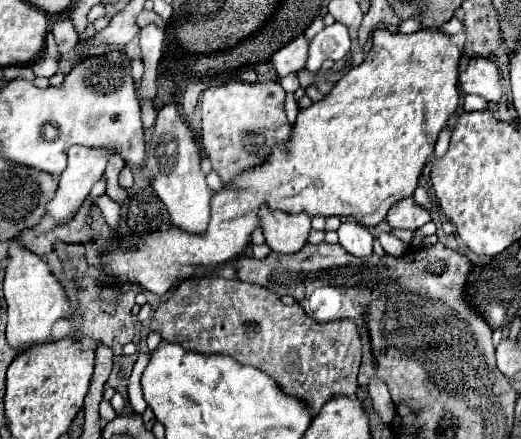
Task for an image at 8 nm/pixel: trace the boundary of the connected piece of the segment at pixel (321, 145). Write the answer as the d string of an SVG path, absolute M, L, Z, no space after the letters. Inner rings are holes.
M376 30L372 34L372 50L366 60L346 72L328 96L298 112L288 144L284 148L274 148L264 166L242 174L232 186L224 186L220 192L214 192L210 202L212 218L206 234L194 236L174 226L162 226L158 232L146 236L146 240L136 240L136 250L126 244L114 248L104 260L104 276L110 278L108 282L112 282L112 286L130 282L162 296L170 290L170 286L192 278L196 266L218 266L238 256L244 246L250 244L252 230L260 226L260 204L286 212L304 210L310 216L346 216L358 220L358 224L366 228L378 226L394 202L414 194L420 172L434 150L438 134L448 126L458 108L460 60L462 48L454 46L450 36L442 30L418 30L414 34Z

